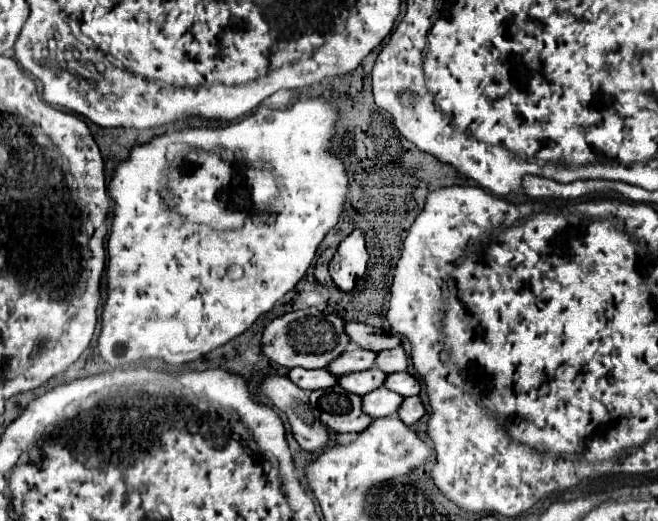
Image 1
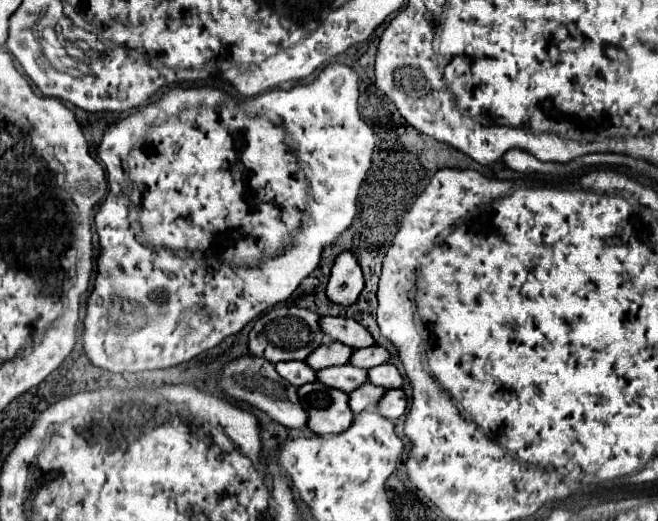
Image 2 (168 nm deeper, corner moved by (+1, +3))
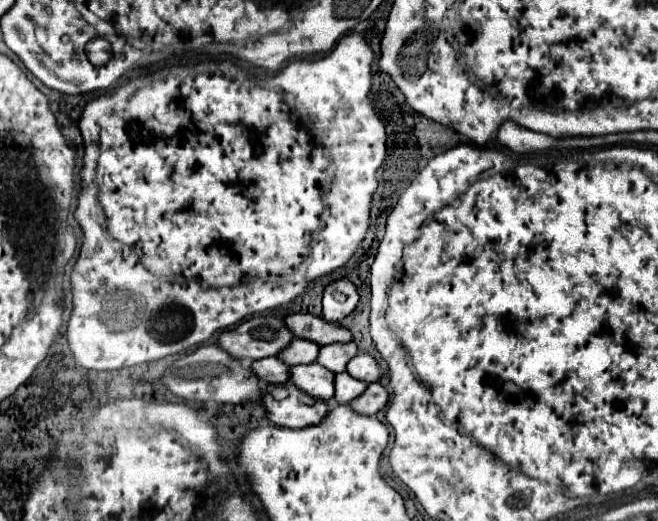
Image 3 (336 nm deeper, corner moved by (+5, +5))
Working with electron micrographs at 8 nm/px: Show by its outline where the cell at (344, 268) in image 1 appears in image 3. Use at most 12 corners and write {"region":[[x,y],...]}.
{"region":[[346,277],[324,289],[322,317],[338,323],[358,303]]}

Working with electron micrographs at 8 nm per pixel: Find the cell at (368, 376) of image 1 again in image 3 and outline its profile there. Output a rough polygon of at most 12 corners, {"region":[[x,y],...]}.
{"region":[[320,363],[292,367],[292,383],[330,401],[336,375]]}

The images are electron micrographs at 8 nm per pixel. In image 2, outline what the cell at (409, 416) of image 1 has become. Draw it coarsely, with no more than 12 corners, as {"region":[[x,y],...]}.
{"region":[[386,389],[376,409],[396,421],[406,411],[402,389]]}

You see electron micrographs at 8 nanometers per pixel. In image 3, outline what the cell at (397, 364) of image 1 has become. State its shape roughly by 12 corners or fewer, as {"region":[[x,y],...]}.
{"region":[[332,343],[320,349],[318,363],[334,373],[346,371],[358,355],[352,343]]}

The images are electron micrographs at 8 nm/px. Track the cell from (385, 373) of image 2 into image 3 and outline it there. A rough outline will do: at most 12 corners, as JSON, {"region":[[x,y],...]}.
{"region":[[366,353],[356,355],[346,373],[376,383],[382,377],[378,361]]}

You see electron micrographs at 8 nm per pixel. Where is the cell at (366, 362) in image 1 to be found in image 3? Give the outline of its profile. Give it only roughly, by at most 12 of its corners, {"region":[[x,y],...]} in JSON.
{"region":[[296,339],[280,359],[290,367],[308,365],[320,353],[318,343]]}

